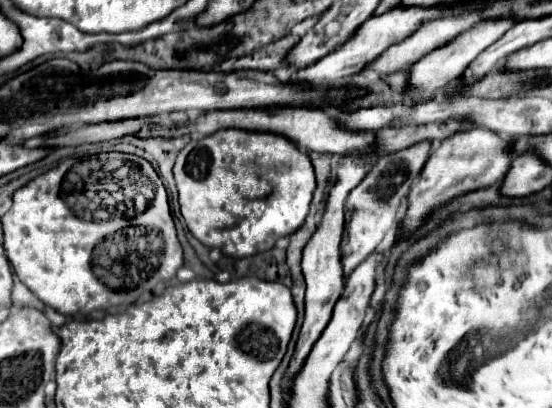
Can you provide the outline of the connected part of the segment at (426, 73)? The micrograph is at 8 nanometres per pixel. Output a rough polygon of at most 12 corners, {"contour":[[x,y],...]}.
{"contour":[[515,18],[481,26],[429,52],[409,72],[409,94],[435,98]]}

